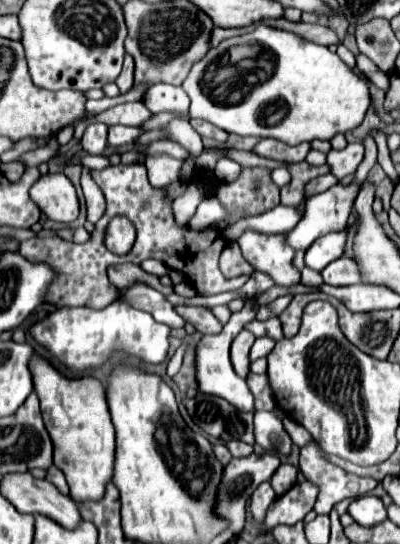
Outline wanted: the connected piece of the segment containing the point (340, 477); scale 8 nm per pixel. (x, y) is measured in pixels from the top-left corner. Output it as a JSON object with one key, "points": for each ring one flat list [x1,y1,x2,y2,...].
{"points":[[317,442,301,448,299,470,305,478,319,486,319,498,315,504,317,514,329,514,331,508,343,498,357,498,371,492,377,482,373,478,361,478,341,470,339,466,325,460]]}

